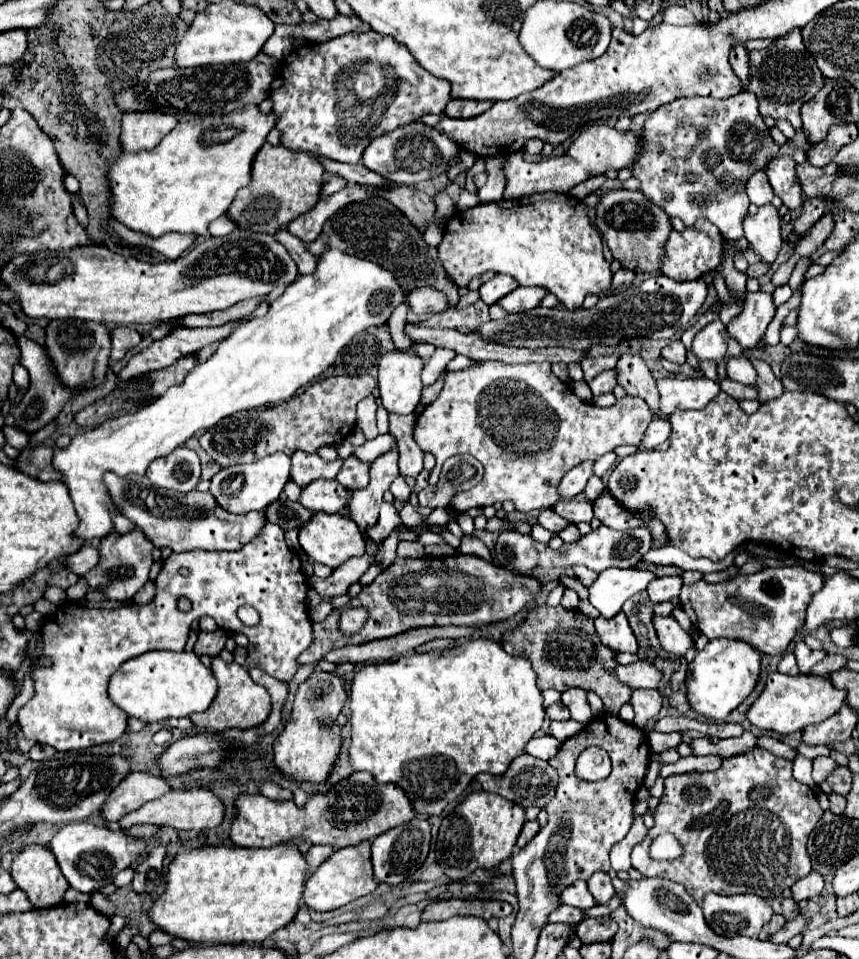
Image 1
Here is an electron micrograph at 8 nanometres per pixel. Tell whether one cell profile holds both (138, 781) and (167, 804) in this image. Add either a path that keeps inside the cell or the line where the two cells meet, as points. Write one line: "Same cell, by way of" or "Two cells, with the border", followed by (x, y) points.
Two cells, with the border (118, 822), (124, 815), (137, 811), (148, 801), (153, 801), (172, 790)

